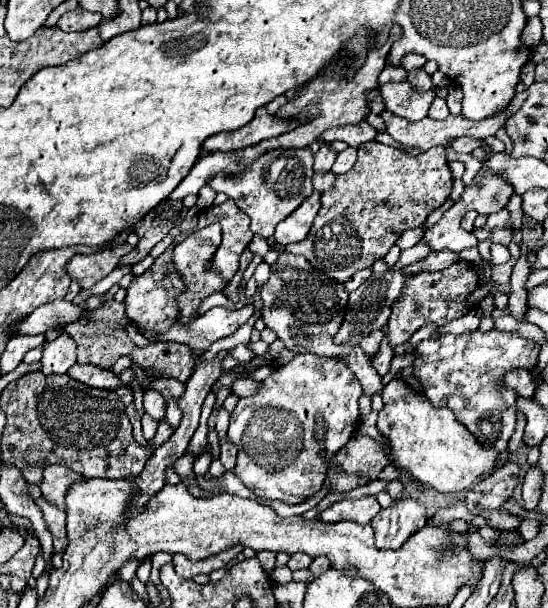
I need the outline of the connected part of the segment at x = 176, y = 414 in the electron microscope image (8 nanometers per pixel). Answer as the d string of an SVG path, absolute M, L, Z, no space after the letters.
M170 398L164 418L168 420L168 424L170 424L172 428L178 428L178 424L180 424L180 408L178 408L178 400L176 400L176 398Z

